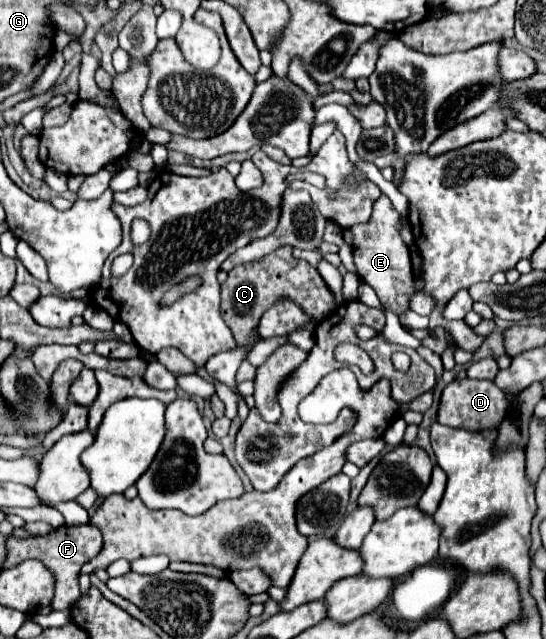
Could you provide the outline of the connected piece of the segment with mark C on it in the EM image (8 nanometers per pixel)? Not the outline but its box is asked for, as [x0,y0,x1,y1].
[221,247,335,345]

